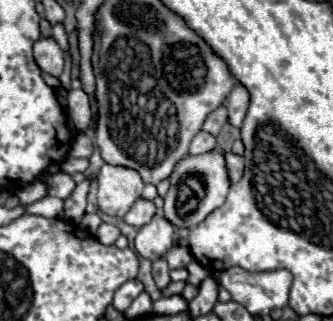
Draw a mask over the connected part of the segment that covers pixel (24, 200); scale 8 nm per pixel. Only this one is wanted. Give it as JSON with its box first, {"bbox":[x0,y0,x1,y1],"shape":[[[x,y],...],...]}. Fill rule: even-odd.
{"bbox":[17,180,49,205],"shape":[[[36,180],[20,188],[20,190],[17,192],[17,196],[22,205],[28,205],[42,199],[48,195],[48,193],[49,190],[46,185],[40,183],[39,180]]]}

